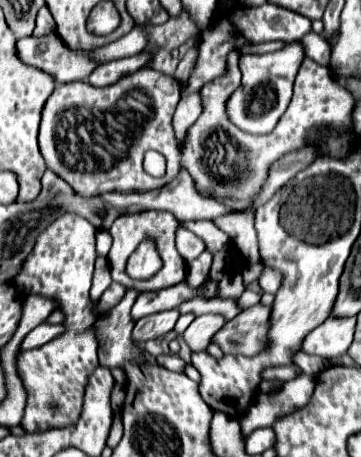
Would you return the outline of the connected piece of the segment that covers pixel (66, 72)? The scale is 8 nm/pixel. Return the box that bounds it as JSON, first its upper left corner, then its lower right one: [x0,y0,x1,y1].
[16,32,96,84]

